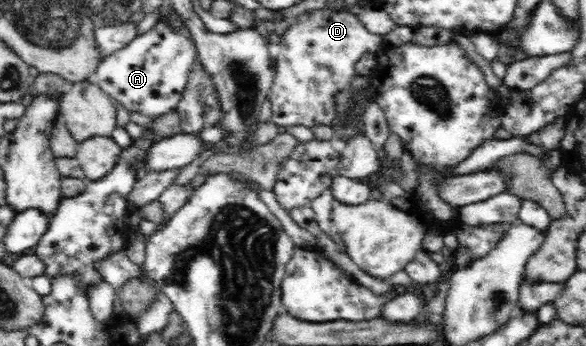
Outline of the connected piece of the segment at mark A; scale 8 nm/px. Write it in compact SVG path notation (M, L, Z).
M157 22L150 31L137 34L126 47L104 58L86 81L99 85L104 93L123 103L131 112L137 111L152 119L177 107L196 59L197 47L188 28L176 32L164 22Z

